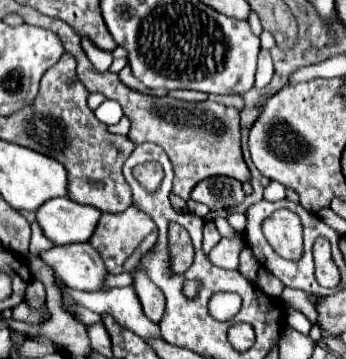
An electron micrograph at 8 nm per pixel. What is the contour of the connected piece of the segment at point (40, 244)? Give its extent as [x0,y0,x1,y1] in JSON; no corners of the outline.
[30,226,52,254]

